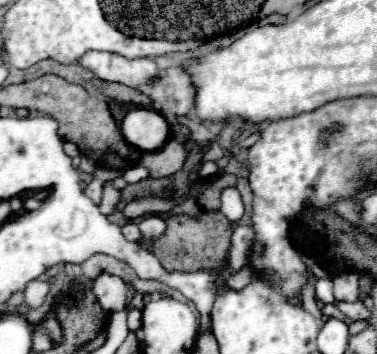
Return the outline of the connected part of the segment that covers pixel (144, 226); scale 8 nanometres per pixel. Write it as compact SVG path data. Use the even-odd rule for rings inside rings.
M147 216L139 222L139 230L143 234L143 240L153 240L153 238L163 234L165 220L161 216Z

